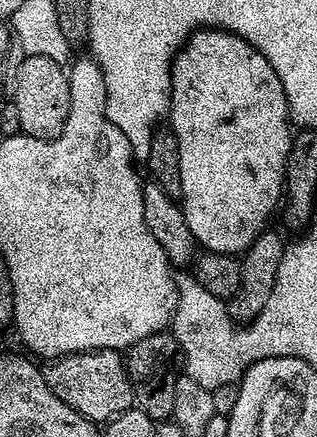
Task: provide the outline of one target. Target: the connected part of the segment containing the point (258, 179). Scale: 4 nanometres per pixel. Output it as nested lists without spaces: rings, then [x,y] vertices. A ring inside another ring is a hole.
[[[204,29],[198,35],[188,37],[186,45],[179,50],[179,54],[177,54],[175,60],[171,63],[169,128],[174,133],[179,144],[179,154],[181,155],[181,191],[183,192],[181,204],[185,219],[189,223],[189,231],[193,231],[198,244],[204,250],[213,253],[226,253],[228,255],[242,254],[255,242],[255,238],[264,232],[266,225],[263,224],[270,219],[271,212],[275,209],[275,204],[277,204],[277,209],[285,193],[287,156],[291,150],[293,125],[288,118],[286,95],[282,89],[281,81],[277,77],[277,72],[274,71],[273,67],[269,67],[269,59],[265,59],[265,55],[261,55],[261,51],[257,51],[245,39],[241,39],[232,33],[224,33],[221,29]]]

